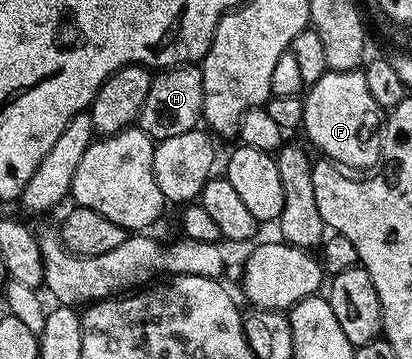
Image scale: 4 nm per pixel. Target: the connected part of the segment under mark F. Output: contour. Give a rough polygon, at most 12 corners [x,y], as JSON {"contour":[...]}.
{"contour":[[363,70],[307,88],[303,134],[341,168],[375,168],[385,112]]}

